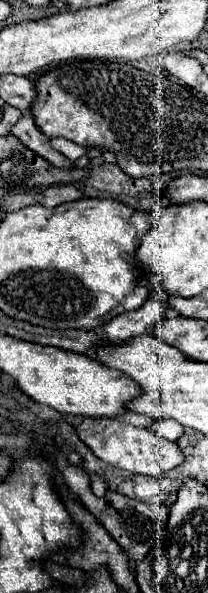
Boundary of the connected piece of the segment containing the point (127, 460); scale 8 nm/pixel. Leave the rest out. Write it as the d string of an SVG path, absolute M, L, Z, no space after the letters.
M84 419L82 425L76 427L78 437L92 449L92 453L102 459L108 465L114 465L118 469L148 475L148 477L162 477L170 469L178 467L184 461L184 453L180 447L162 435L158 435L154 429L140 429L134 425L128 425L118 419Z

